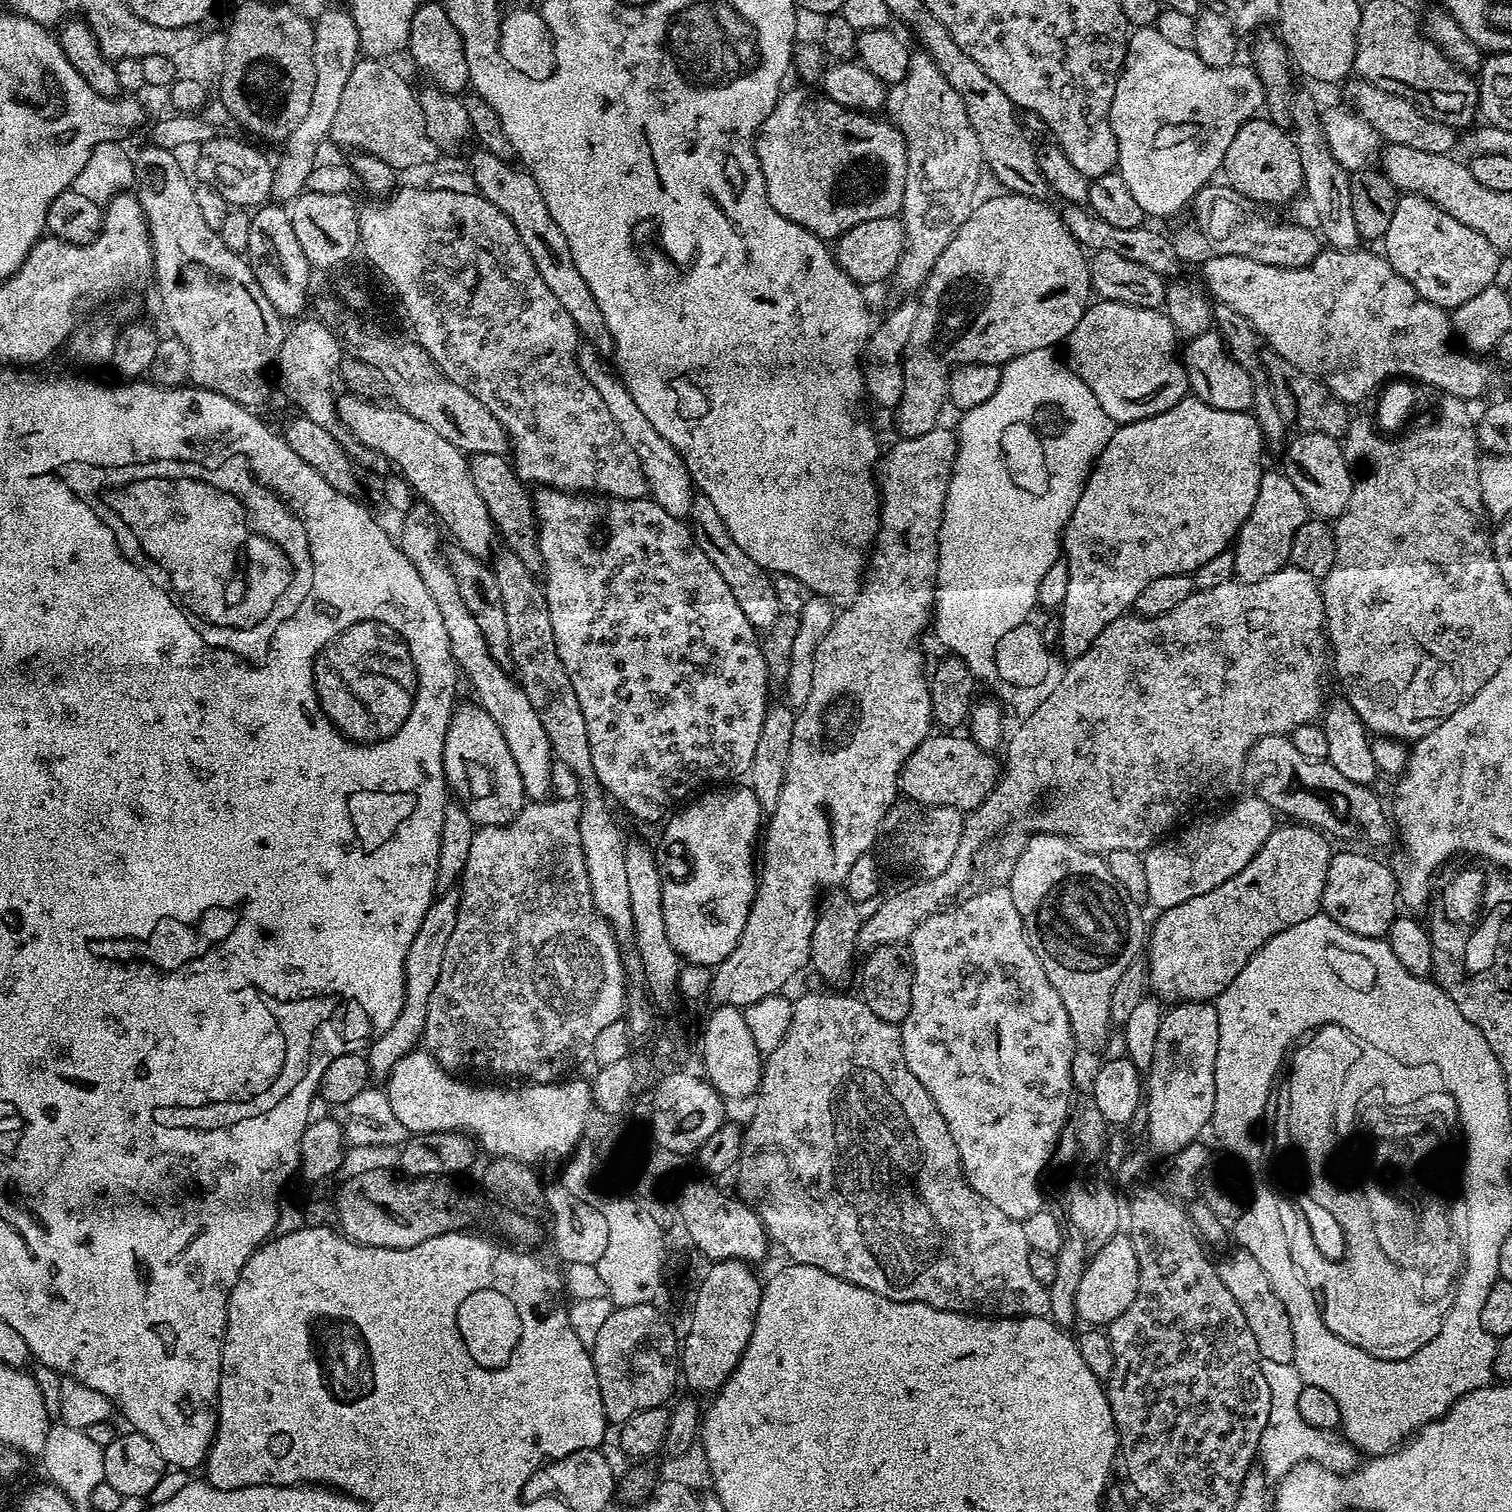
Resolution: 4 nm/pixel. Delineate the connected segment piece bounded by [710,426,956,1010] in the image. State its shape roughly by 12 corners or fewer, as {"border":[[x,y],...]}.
{"border":[[878,461],[880,530],[817,646],[746,926],[710,996],[810,960],[934,728],[916,639],[956,461]]}

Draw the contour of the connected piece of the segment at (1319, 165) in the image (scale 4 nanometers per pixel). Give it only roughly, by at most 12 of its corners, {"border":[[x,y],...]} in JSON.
{"border":[[1292,132],[1304,192],[1335,251],[1357,249],[1347,171],[1324,133]]}

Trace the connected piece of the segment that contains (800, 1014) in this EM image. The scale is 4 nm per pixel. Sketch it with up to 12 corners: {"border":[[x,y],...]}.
{"border":[[859,995],[795,998],[739,1199],[794,1264],[1047,1317]]}

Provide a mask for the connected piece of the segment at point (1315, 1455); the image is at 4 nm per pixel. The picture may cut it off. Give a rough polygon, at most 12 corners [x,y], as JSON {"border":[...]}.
{"border":[[1261,1360],[1270,1415],[1258,1458],[1269,1481],[1315,1464],[1351,1473],[1357,1449],[1312,1427],[1293,1363]]}

